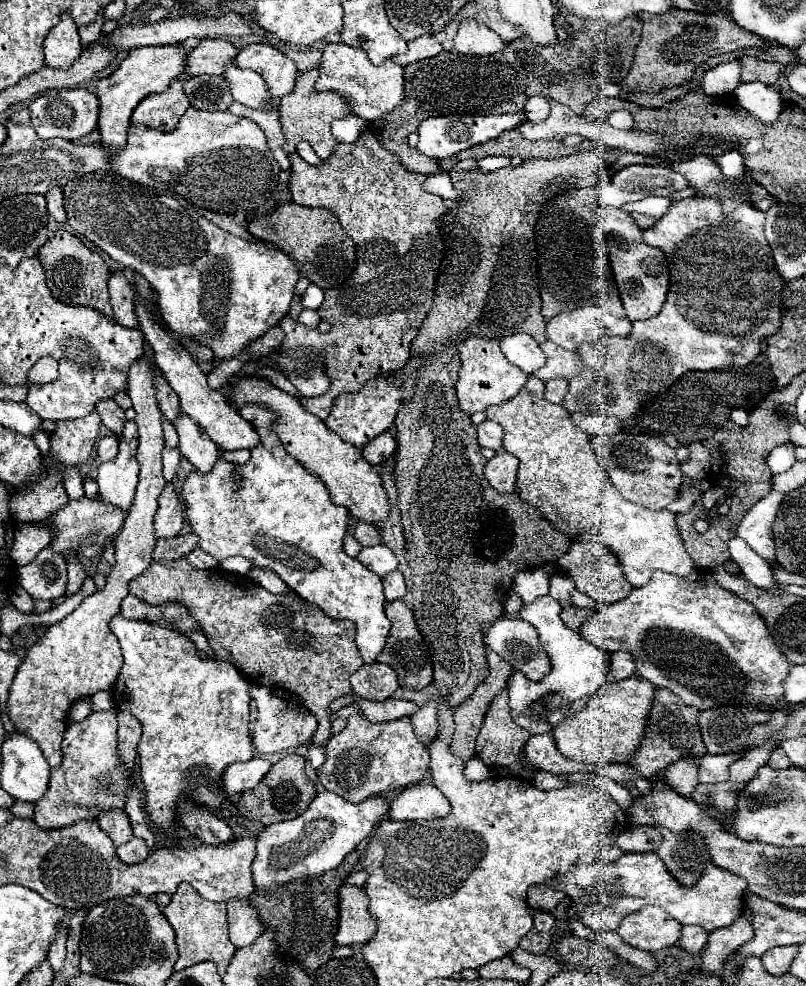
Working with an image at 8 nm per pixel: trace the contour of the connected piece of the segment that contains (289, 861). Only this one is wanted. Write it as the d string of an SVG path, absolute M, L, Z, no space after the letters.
M323 791L319 795L315 795L315 799L309 803L307 811L303 815L299 815L297 819L291 821L281 821L281 823L273 823L269 827L265 827L261 833L257 833L257 855L253 861L253 881L257 889L277 889L279 885L287 883L287 881L295 881L301 877L313 877L313 875L323 875L329 869L335 869L343 857L347 853L351 853L379 823L381 817L385 817L391 809L391 801L383 795L375 795L369 797L361 803L349 803L345 799L341 799L339 795L333 795L329 791Z

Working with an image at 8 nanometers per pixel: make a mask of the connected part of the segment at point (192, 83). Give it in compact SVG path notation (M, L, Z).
M191 77L183 81L185 95L191 101L191 107L205 111L225 111L233 103L231 91L223 77Z

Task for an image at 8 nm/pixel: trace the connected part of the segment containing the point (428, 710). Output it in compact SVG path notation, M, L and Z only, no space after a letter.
M431 699L427 705L423 705L419 709L417 715L413 715L413 729L417 739L421 739L423 745L429 745L431 739L435 739L437 735L437 719L435 719L435 701Z

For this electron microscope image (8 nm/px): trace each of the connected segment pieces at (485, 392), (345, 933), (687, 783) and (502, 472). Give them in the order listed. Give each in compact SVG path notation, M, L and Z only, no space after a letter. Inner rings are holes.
M467 337L465 341L457 343L457 353L459 353L459 373L457 373L455 393L461 411L465 411L467 415L485 411L485 407L489 405L499 405L513 399L527 383L529 375L505 359L497 339Z
M345 883L341 887L341 919L339 919L337 943L339 945L361 945L361 943L367 943L375 931L377 931L377 923L375 923L375 917L369 913L369 897L365 895L365 887Z
M681 759L665 769L663 773L665 783L679 795L691 797L693 789L697 787L697 761L695 759Z
M495 453L495 457L485 465L487 481L503 493L515 491L515 475L517 475L519 461L509 453Z

